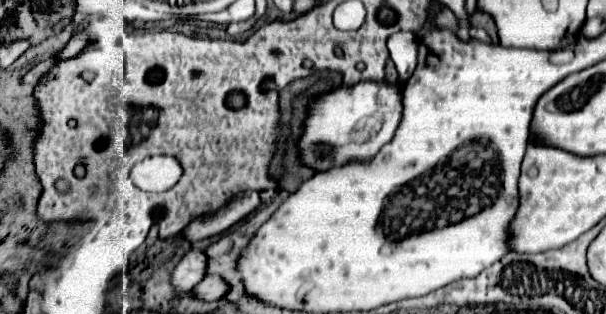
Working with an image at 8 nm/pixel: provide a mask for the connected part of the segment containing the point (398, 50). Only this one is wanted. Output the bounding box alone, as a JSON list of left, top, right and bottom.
[387,31,417,83]

